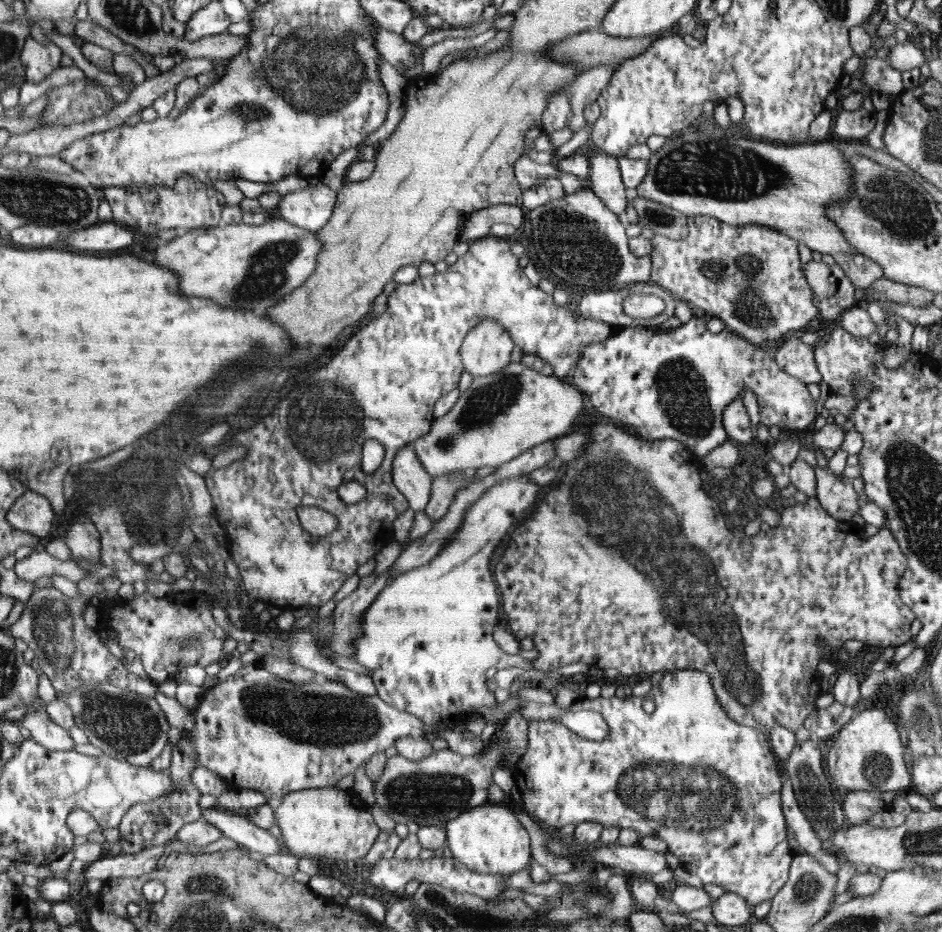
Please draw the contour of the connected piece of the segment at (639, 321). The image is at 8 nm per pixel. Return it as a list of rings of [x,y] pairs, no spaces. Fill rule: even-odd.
[[[652,283],[628,284],[616,291],[591,292],[582,297],[578,304],[579,312],[584,318],[612,324],[616,328],[645,327],[654,329],[658,324],[670,320],[674,315],[676,298],[669,291]],[[634,294],[652,294],[665,302],[664,310],[654,318],[634,318],[624,313],[624,298]]]

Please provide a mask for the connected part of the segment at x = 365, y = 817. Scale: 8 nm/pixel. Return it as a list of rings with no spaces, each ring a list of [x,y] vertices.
[[[335,787],[310,788],[289,792],[274,806],[274,816],[280,832],[278,838],[286,852],[297,857],[319,859],[326,856],[334,860],[360,860],[371,852],[378,838],[376,820],[364,808],[362,800],[348,790]]]

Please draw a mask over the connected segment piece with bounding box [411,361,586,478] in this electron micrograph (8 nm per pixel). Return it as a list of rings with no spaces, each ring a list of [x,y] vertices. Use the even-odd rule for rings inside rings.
[[[511,361],[502,372],[473,378],[470,387],[459,394],[459,399],[452,409],[443,417],[435,419],[431,430],[416,439],[411,447],[431,478],[446,476],[452,472],[476,470],[484,466],[500,466],[530,448],[548,443],[548,440],[556,439],[560,434],[566,434],[570,430],[572,420],[582,410],[582,395],[586,394],[580,388],[555,374],[540,376],[537,371],[524,364]]]

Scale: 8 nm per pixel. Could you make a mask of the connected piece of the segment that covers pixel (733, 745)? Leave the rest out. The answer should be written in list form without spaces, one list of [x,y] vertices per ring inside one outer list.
[[[672,670],[664,675],[664,679],[658,686],[652,687],[652,692],[644,698],[630,695],[626,698],[619,698],[616,695],[610,698],[596,698],[596,700],[582,700],[572,706],[572,710],[591,711],[598,710],[602,718],[608,724],[608,735],[601,741],[588,740],[581,737],[560,722],[552,720],[528,720],[528,738],[526,752],[513,767],[515,785],[521,793],[524,806],[528,814],[531,814],[536,821],[539,821],[549,828],[561,829],[566,824],[578,826],[583,822],[595,822],[604,828],[616,826],[619,829],[630,828],[636,830],[641,837],[654,835],[666,841],[669,848],[674,850],[674,856],[678,858],[679,864],[685,870],[697,874],[703,884],[718,884],[726,893],[736,893],[742,896],[750,906],[755,907],[760,902],[768,902],[779,894],[788,880],[788,868],[791,868],[792,852],[788,846],[786,836],[786,817],[782,811],[780,802],[780,790],[782,790],[782,778],[778,772],[779,762],[777,756],[772,754],[772,748],[768,744],[768,738],[764,731],[750,725],[740,726],[728,716],[716,696],[715,688],[712,687],[710,673],[701,670]]]

